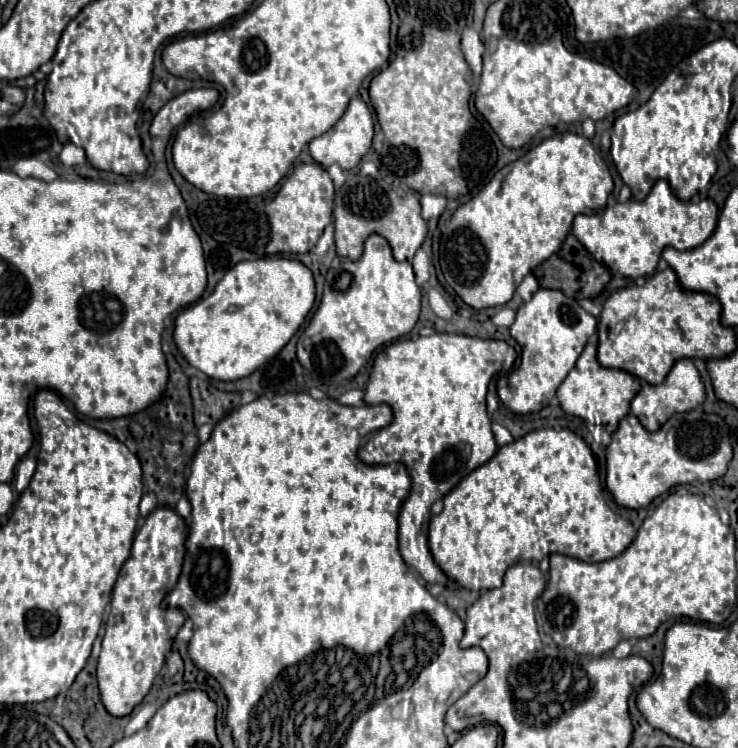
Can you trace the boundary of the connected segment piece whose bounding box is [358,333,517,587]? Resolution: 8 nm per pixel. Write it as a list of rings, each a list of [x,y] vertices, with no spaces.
[[[452,333],[398,339],[376,355],[364,391],[364,403],[390,405],[394,419],[388,427],[374,433],[374,437],[358,451],[358,457],[368,465],[406,465],[412,477],[412,489],[398,517],[400,553],[430,585],[442,583],[456,587],[430,555],[430,509],[452,491],[464,475],[484,465],[496,453],[491,419],[484,405],[488,383],[494,373],[510,370],[516,358],[515,349],[506,341]]]

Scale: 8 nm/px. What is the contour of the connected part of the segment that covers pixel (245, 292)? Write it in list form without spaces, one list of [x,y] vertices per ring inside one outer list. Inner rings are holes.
[[[286,257],[240,261],[208,297],[176,315],[174,343],[184,359],[210,379],[236,381],[270,361],[300,329],[312,305],[314,277],[300,261]]]

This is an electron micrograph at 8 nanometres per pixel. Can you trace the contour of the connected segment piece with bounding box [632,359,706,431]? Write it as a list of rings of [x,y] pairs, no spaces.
[[[680,359],[680,361],[674,363],[674,367],[670,369],[664,383],[660,383],[660,385],[642,383],[640,393],[632,399],[632,413],[640,419],[640,423],[648,431],[658,431],[674,413],[696,409],[698,405],[704,403],[704,399],[706,399],[704,383],[700,379],[698,369],[694,367],[694,363],[690,359]]]

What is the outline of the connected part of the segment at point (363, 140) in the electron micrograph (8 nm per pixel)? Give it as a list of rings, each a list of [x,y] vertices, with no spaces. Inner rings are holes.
[[[354,97],[348,103],[348,109],[340,117],[340,121],[328,133],[310,141],[310,155],[322,167],[330,167],[336,163],[342,169],[354,169],[360,163],[360,159],[368,153],[368,149],[372,145],[372,137],[374,137],[374,123],[372,123],[370,109],[360,97]]]

